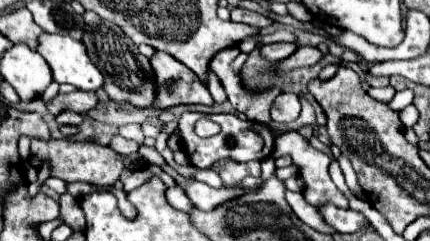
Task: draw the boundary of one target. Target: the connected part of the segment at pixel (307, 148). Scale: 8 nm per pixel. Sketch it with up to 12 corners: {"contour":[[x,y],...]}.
{"contour":[[300,133],[276,139],[274,157],[290,155],[304,179],[304,199],[348,209],[332,183],[332,157]]}

